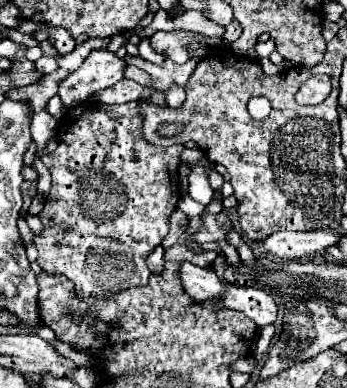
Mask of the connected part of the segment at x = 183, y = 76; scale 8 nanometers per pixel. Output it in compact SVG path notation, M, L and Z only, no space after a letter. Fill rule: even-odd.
M227 41L215 43L215 45L211 45L211 47L207 49L207 53L205 53L203 57L191 57L191 59L189 59L187 63L183 63L183 65L177 65L177 63L173 63L173 61L169 61L169 59L165 59L163 65L155 65L155 63L149 63L149 61L145 61L145 59L141 59L141 57L133 57L133 55L127 55L127 63L129 63L129 65L135 65L135 67L139 67L139 69L143 69L143 71L147 71L149 75L153 75L153 87L157 87L157 89L171 89L171 87L183 87L183 89L185 89L185 85L187 85L191 73L195 71L195 67L197 67L201 61L211 59L211 57L213 57L217 51L221 51L225 45L227 45Z

